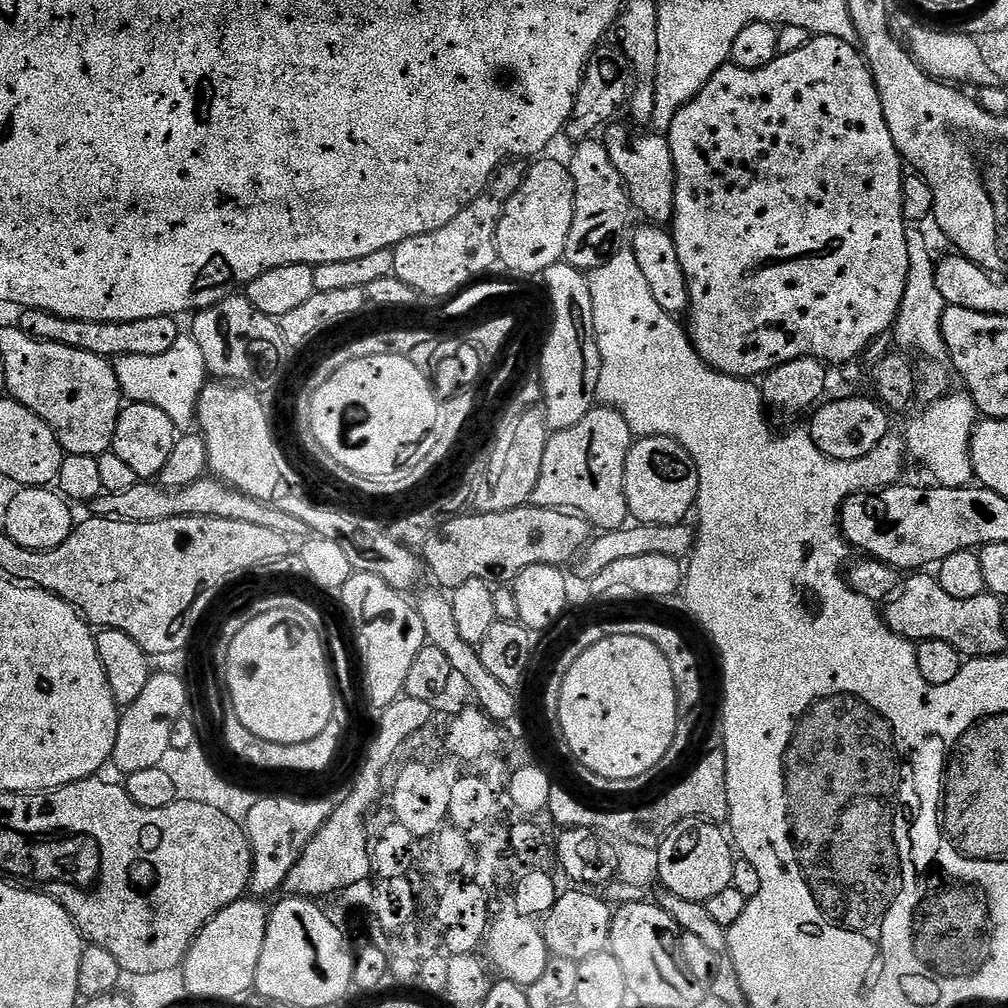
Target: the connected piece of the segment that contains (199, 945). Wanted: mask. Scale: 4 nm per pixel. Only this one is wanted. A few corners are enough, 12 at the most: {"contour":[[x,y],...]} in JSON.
{"contour":[[256,898],[196,936],[183,987],[204,1000],[252,992],[268,929]]}

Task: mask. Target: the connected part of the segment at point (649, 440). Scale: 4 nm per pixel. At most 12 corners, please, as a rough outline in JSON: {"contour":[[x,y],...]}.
{"contour":[[645,436],[626,454],[637,524],[683,524],[698,466],[674,438]]}

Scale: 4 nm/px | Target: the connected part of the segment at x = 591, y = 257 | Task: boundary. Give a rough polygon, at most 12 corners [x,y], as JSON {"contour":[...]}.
{"contour":[[599,139],[573,148],[574,226],[564,260],[591,270],[616,251],[630,197]]}

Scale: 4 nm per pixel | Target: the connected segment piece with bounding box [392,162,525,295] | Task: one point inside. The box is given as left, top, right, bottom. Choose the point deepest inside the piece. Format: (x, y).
(432, 263)

